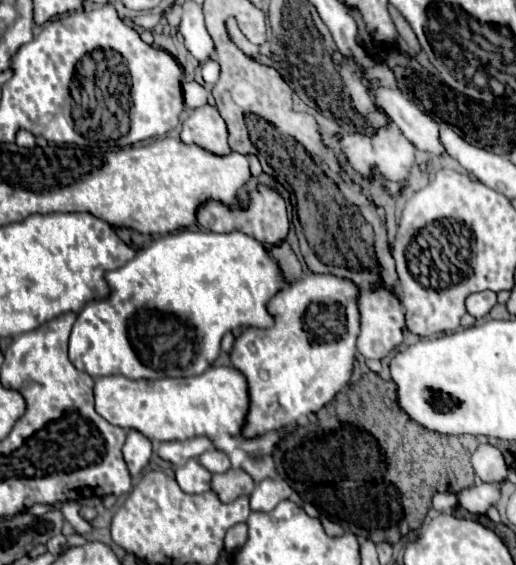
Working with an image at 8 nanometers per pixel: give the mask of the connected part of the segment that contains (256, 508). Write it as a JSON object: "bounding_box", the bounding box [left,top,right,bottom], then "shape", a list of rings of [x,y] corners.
{"bounding_box":[250,480,292,512],"shape":[[[264,480],[250,494],[252,512],[270,512],[278,502],[286,500],[292,494],[292,488],[284,480]]]}

